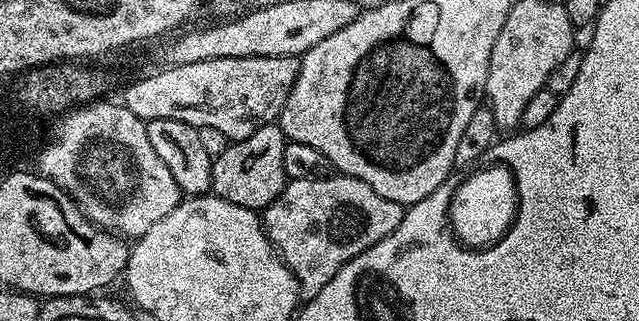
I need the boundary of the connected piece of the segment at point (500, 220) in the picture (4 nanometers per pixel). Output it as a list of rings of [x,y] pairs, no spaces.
[[[492,149],[480,157],[478,165],[448,194],[448,214],[446,216],[446,240],[452,241],[452,247],[463,254],[488,254],[488,250],[496,250],[512,230],[516,230],[516,222],[520,222],[520,210],[524,210],[524,194],[520,194],[520,178],[516,166],[506,159],[500,158]]]

